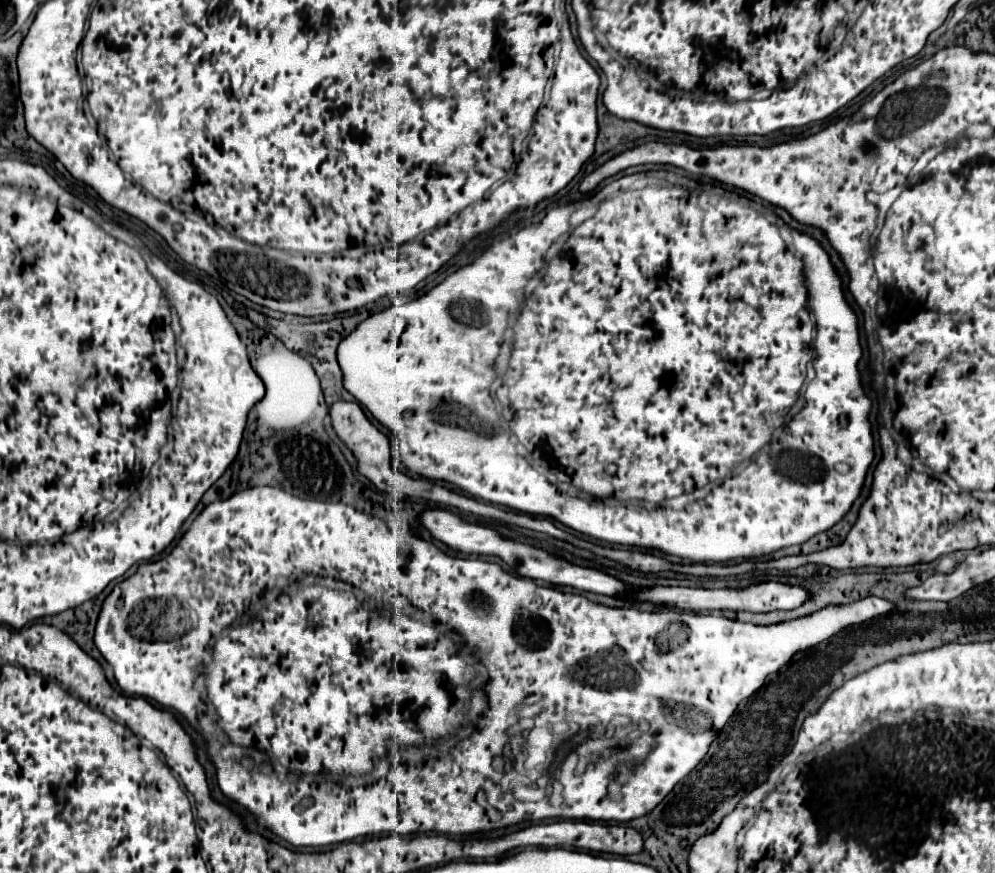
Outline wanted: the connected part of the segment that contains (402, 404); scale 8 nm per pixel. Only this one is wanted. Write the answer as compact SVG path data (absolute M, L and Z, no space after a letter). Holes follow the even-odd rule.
M650 171L650 172L646 172L646 173L638 173L638 174L633 174L633 175L632 175L632 176L624 176L624 178L618 178L618 179L615 179L615 180L614 180L614 182L612 182L612 183L608 183L608 184L607 184L607 185L605 185L605 186L603 186L603 187L601 187L601 188L600 188L600 190L597 190L597 191L596 191L596 192L594 192L594 193L593 193L593 194L592 194L592 195L591 195L591 196L590 196L590 197L591 197L591 198L586 198L586 199L583 199L583 200L580 200L580 201L569 201L569 202L567 202L567 203L565 203L565 204L563 204L563 205L561 205L561 206L555 206L555 207L550 207L550 208L548 208L548 209L547 209L547 211L546 211L546 216L544 216L544 218L542 218L542 222L538 222L538 224L532 224L532 226L526 226L526 228L522 228L522 230L516 230L516 232L512 232L512 234L508 234L508 236L506 236L506 238L504 238L504 240L500 240L500 242L498 242L498 244L494 244L494 246L492 246L492 248L490 248L490 250L486 250L486 252L484 252L484 254L482 254L482 256L480 256L480 258L478 258L478 260L476 260L476 262L472 262L472 264L470 264L470 266L466 266L466 268L460 268L460 270L458 270L458 272L454 272L454 274L452 274L452 276L448 276L448 278L446 278L446 280L444 280L444 282L442 282L442 284L438 284L438 286L436 286L436 288L432 288L432 290L430 290L430 292L428 292L428 294L424 294L424 296L422 296L422 298L418 298L418 300L412 300L412 302L408 302L408 304L402 304L402 306L392 306L392 308L394 308L394 310L396 310L396 320L394 320L394 324L398 324L398 326L402 326L402 328L404 328L404 330L402 330L402 336L400 336L400 342L398 342L398 344L396 344L396 342L394 342L394 348L398 348L398 352L396 352L396 354L394 354L394 360L392 360L392 308L390 308L390 310L384 310L384 312L380 312L380 314L374 314L374 316L370 316L370 318L366 318L366 320L364 320L364 322L362 322L362 324L360 324L360 326L358 326L358 328L356 328L356 330L354 330L354 332L352 332L352 334L350 334L350 336L346 336L346 338L344 338L344 340L342 340L342 342L340 342L340 348L338 348L338 364L340 364L340 368L342 368L342 372L344 372L344 388L346 388L346 390L348 390L348 392L350 392L350 394L352 394L352 396L354 396L354 398L356 398L356 400L358 400L358 402L360 402L360 404L364 404L364 406L366 406L366 408L368 408L368 410L370 410L370 412L372 412L372 414L374 414L374 418L376 418L376 420L378 420L378 422L382 422L382 424L384 424L384 426L388 426L388 428L390 428L390 430L392 430L392 432L394 432L394 434L396 434L396 436L398 436L398 440L400 440L400 448L402 448L402 454L404 454L404 464L406 464L406 468L408 468L408 470L412 470L412 472L418 472L418 474L420 474L420 476L424 476L424 478L432 478L432 480L444 480L444 482L450 482L450 484L454 484L454 486L458 486L458 488L460 488L460 490L464 490L464 492L468 492L468 493L466 493L466 494L468 494L468 495L470 495L470 496L472 496L472 497L474 497L474 498L477 498L477 499L479 499L479 500L482 500L482 501L484 501L484 502L487 502L487 503L490 503L490 504L500 504L500 506L508 506L508 508L514 508L514 510L520 510L520 512L526 512L526 514L534 514L534 516L542 516L542 514L544 514L544 516L550 516L550 518L556 518L556 520L558 520L558 522L562 522L562 524L564 524L564 526L568 526L568 528L572 528L572 530L578 530L578 532L582 532L582 534L588 534L588 536L592 536L592 538L596 538L596 540L604 540L604 542L612 542L612 544L624 544L624 546L640 546L640 548L658 548L658 550L662 550L662 552L666 552L666 554L674 554L674 556L680 556L680 558L686 558L686 560L690 560L690 562L708 562L708 564L710 564L710 562L730 562L730 560L738 560L738 558L758 558L758 556L764 556L764 554L770 554L770 552L774 552L774 550L780 550L780 548L784 548L784 546L792 546L792 544L802 544L802 542L806 542L806 540L808 540L808 538L812 538L812 536L814 536L814 534L818 534L818 532L824 532L824 530L828 530L828 528L832 528L832 526L834 526L834 524L836 524L836 522L840 522L840 520L842 520L842 516L844 516L844 514L846 514L846 512L848 512L848 510L850 510L850 506L852 506L852 502L854 502L854 500L856 500L856 498L858 498L858 494L860 494L860 488L862 488L862 484L864 484L864 478L866 478L866 470L868 470L868 466L870 466L870 462L872 462L872 458L874 458L874 450L872 450L872 434L870 434L870 424L868 424L868 412L870 412L870 400L868 400L868 398L866 398L866 394L864 394L864 390L862 390L862 384L860 384L860 372L858 372L858 360L860 360L860 356L862 356L862 348L860 348L860 342L858 342L858 318L856 318L856 314L854 314L854 310L852 310L852 308L850 308L850 306L848 306L848 302L846 302L846 300L844 300L844 294L842 294L842 280L840 280L840 276L838 276L838 274L836 274L836 270L834 270L834 268L832 268L832 264L830 264L830 258L828 258L828 254L826 254L826 252L824 252L824 248L822 248L822 246L820 246L820 244L818 244L818 242L816 242L816 240L814 240L814 238L810 238L810 236L804 236L804 234L798 234L798 232L796 232L796 234L794 234L794 248L796 248L796 252L798 252L798 254L802 254L802 260L804 260L804 264L806 264L806 286L804 286L804 274L802 274L802 260L800 260L800 258L796 258L796 256L794 256L794 254L792 254L792 252L790 252L790 250L786 250L786 244L784 244L784 240L782 240L782 238L780 238L780 234L778 234L778 230L776 230L776 226L774 226L774 224L770 224L770 222L768 222L768 220L766 220L766 218L764 218L764 216L760 216L760 214L758 214L758 212L756 212L756 210L754 210L754 208L752 208L752 206L748 206L748 204L744 204L744 202L742 202L742 200L730 200L730 198L726 198L726 196L710 196L710 194L704 194L704 192L696 192L696 190L688 190L688 188L689 188L689 189L692 189L692 188L695 188L695 187L697 187L697 186L700 186L700 185L701 185L701 184L700 184L700 183L699 183L699 182L697 182L697 181L696 181L696 180L694 180L694 179L690 179L690 178L688 178L688 177L685 177L685 176L682 176L682 175L677 175L677 174L674 174L674 173L671 173L671 172L666 172L666 171ZM808 302L810 302L810 310L812 310L812 314L814 314L814 316L816 316L816 338L815 338L815 341L814 341L814 343L813 343L813 346L812 346L812 322L810 322L810 312L808 312ZM812 347L813 347L813 350L814 350L814 351L815 351L815 353L816 353L816 360L814 360L814 370L816 370L816 376L814 376L814 378L812 378L812 386L810 386L810 384L808 384L808 386L806 386L806 400L804 400L804 404L802 404L802 408L800 408L800 410L798 410L798 412L796 412L796 414L794 414L794 416L792 416L792 420L790 420L790 422L786 422L786 414L788 414L788 410L790 410L790 408L792 408L792 404L794 404L794 402L796 402L796 398L798 398L798 392L800 392L800 384L804 384L804 364L808 364L808 362L810 362L810 360L812 360L812 358L814 358L814 352L812 352ZM742 458L750 458L750 464L748 464L748 466L746 466L746 468L744 468L744 470L742 470L742 472L740 472L740 474L738 474L738 478L726 478L726 480L722 480L722 482L720 482L720 484L716 484L716 486L714 486L714 488L712 488L712 492L710 492L710 494L708 494L708 496L706 496L706 498L702 498L702 500L698 500L698 502L692 502L692 508L688 508L688 506L686 506L686 508L684 508L684 512L678 512L678 510L666 510L666 508L664 508L664 510L644 510L644 508L640 508L640 506L638 506L638 504L628 504L628 502L626 502L626 500L646 500L646 502L654 502L654 504L662 504L662 502L664 502L664 500L668 500L668 498L674 498L674 496L678 496L678 494L682 494L682 492L692 492L692 490L694 490L694 488L698 488L698 486L706 486L706 484L710 484L710 480L716 480L716 478L724 478L724 474L726 474L726 472L728 472L728 468L732 468L732 466L734 466L734 464L736 464L736 462L738 462L738 460L742 460ZM608 498L618 498L618 500L622 500L622 502L618 502L618 504L612 504L612 502L610 502L610 500L608 500Z

